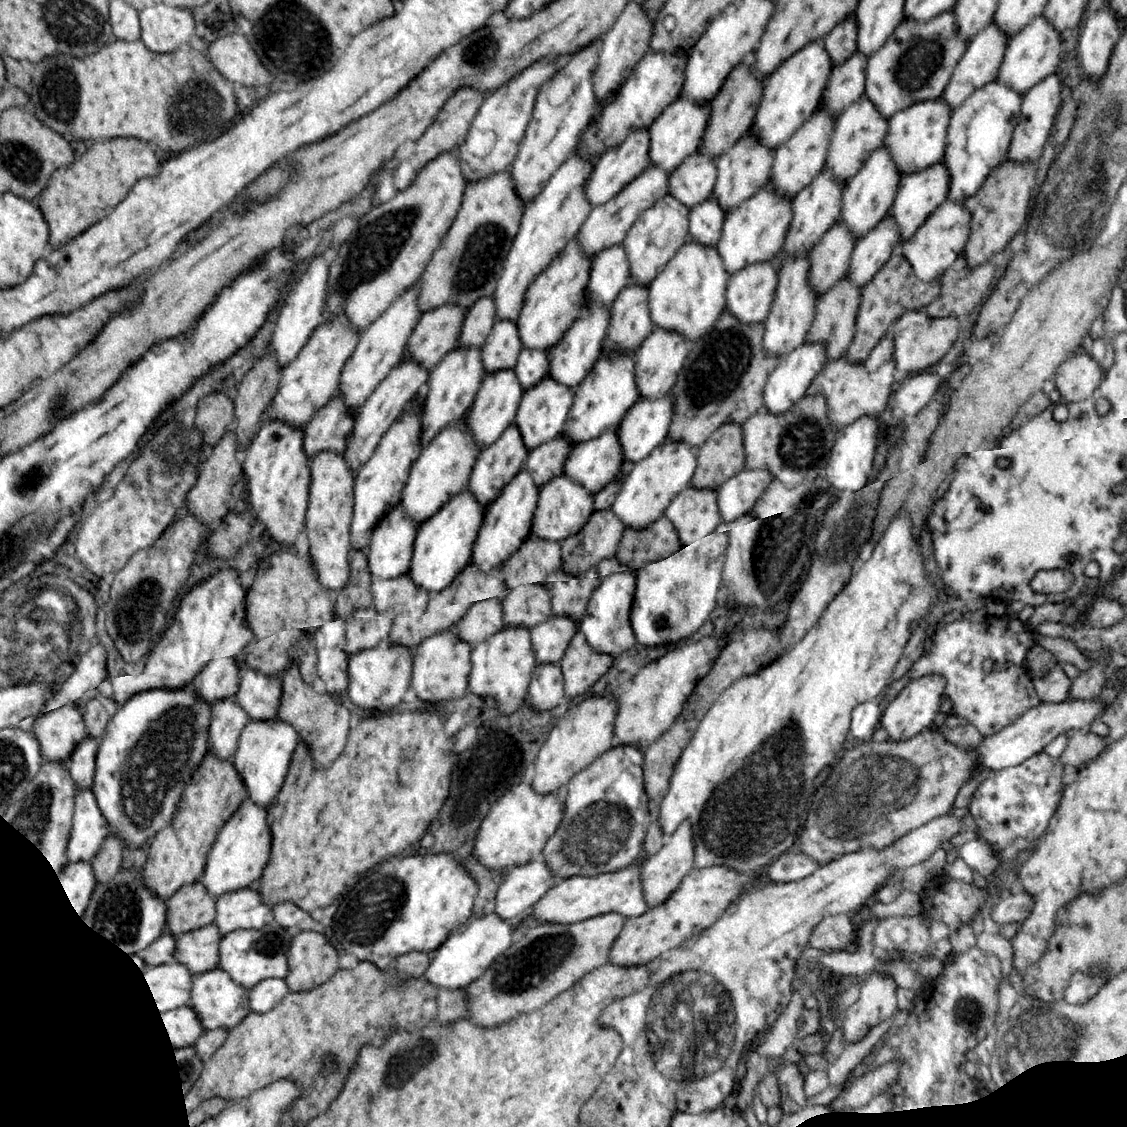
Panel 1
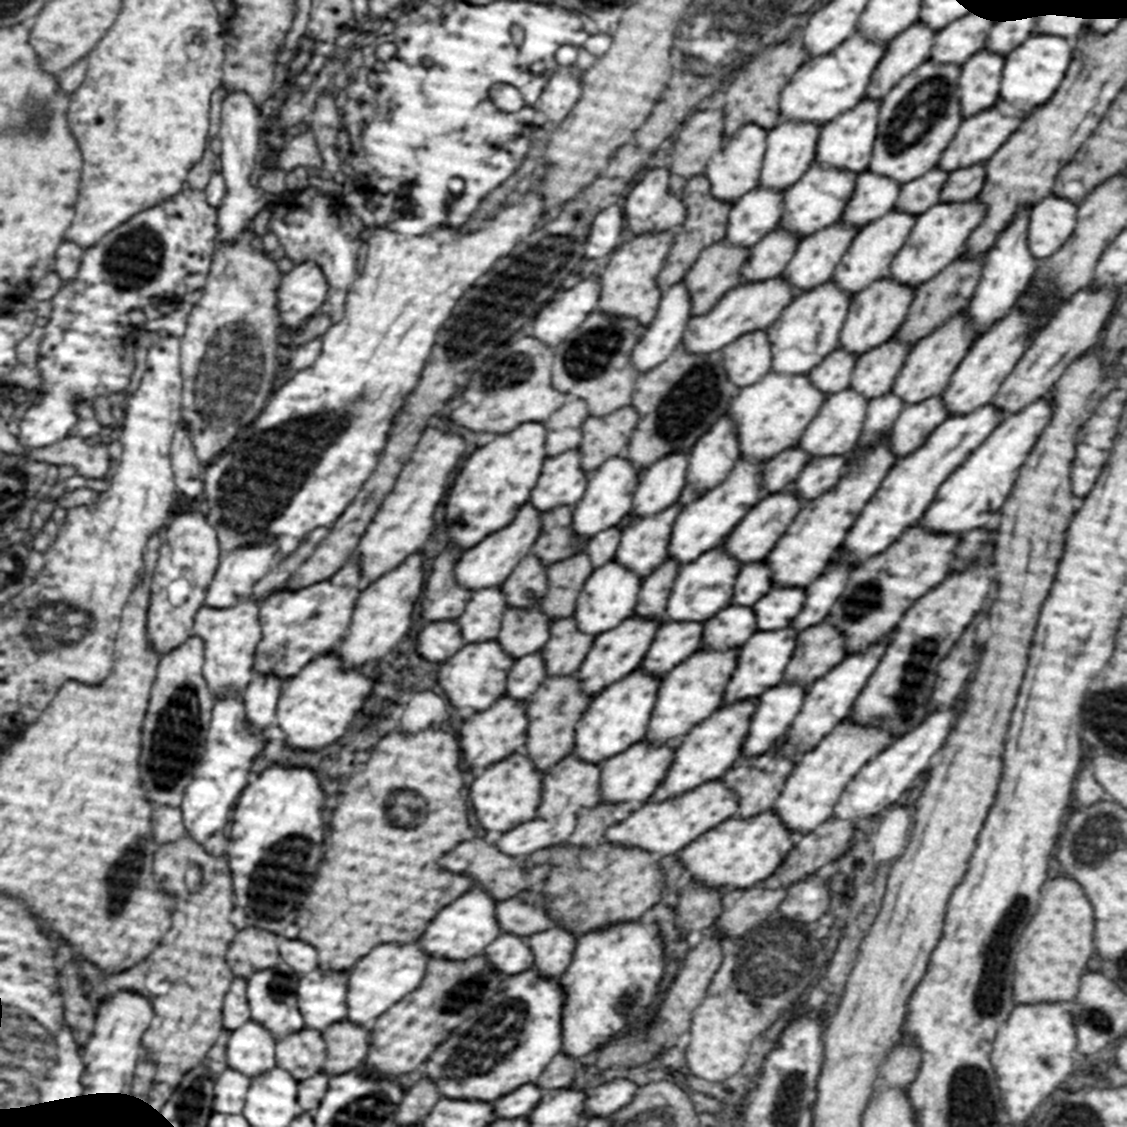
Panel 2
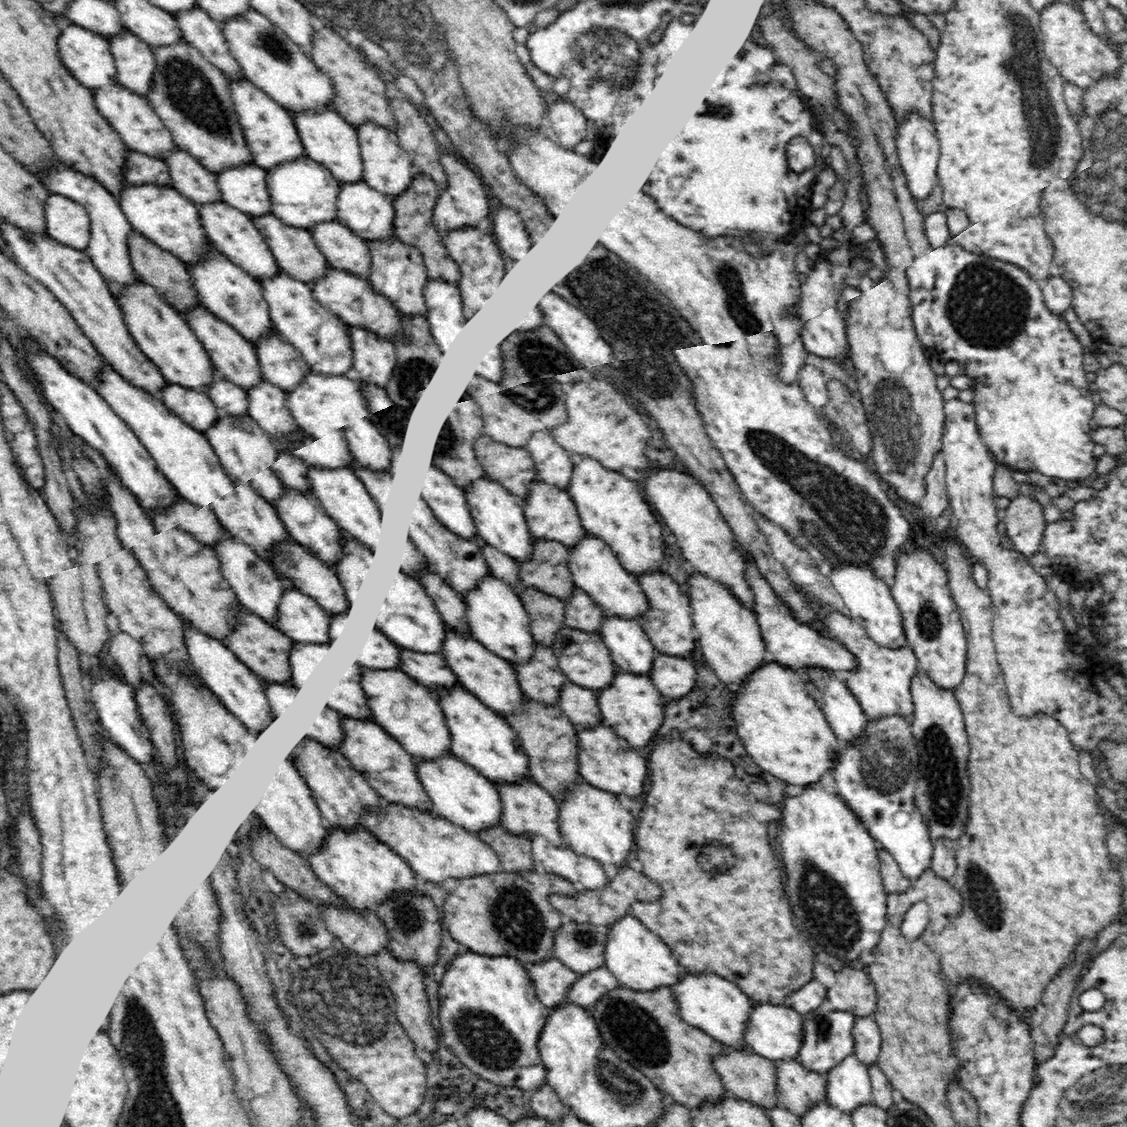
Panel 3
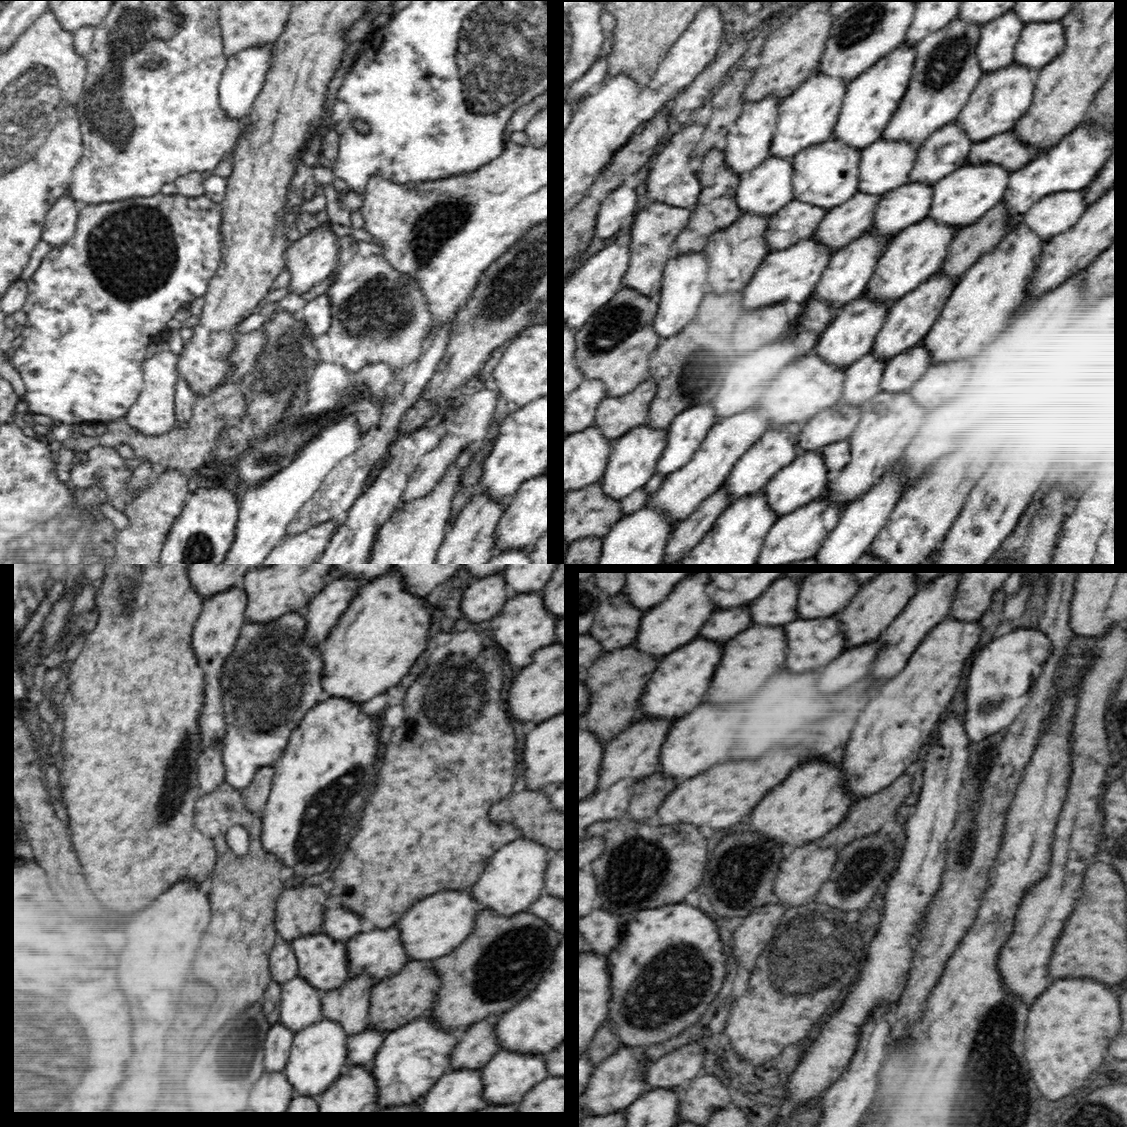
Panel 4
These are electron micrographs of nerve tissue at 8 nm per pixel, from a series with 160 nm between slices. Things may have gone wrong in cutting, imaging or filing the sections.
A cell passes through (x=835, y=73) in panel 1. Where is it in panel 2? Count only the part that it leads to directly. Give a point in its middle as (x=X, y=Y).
(x=918, y=196)

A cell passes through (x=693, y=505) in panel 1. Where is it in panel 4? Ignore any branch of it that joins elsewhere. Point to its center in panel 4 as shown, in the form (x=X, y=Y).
(x=584, y=457)

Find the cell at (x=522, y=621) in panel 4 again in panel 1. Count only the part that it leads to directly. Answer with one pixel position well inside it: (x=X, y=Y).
(x=502, y=663)

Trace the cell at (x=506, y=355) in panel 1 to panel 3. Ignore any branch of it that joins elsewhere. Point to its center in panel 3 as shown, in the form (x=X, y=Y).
(x=299, y=617)

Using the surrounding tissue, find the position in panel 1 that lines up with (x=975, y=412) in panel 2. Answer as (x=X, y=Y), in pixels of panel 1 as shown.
(x=634, y=80)

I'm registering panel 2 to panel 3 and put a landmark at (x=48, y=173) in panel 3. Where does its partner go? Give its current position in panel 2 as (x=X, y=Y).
(x=1080, y=172)

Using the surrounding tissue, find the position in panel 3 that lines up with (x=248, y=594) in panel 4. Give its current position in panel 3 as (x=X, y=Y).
(x=896, y=661)

